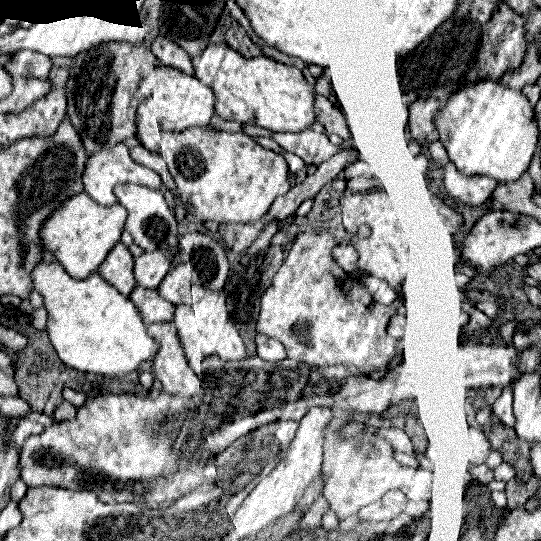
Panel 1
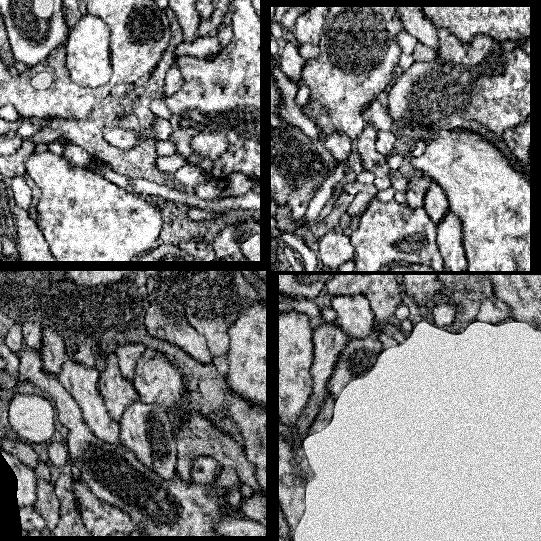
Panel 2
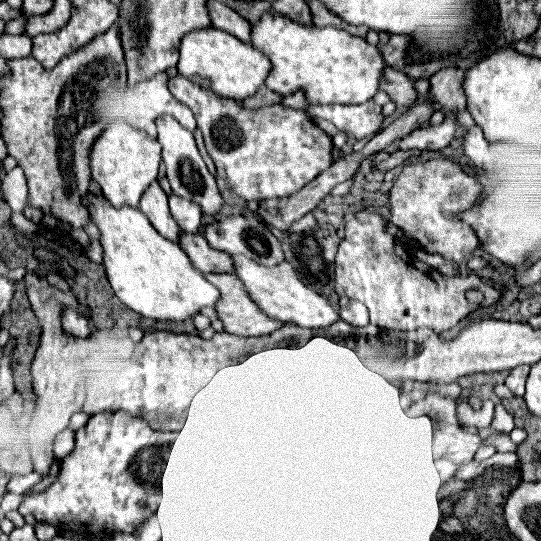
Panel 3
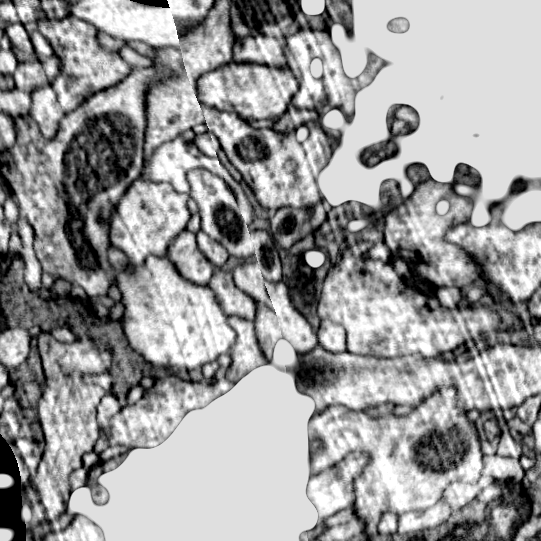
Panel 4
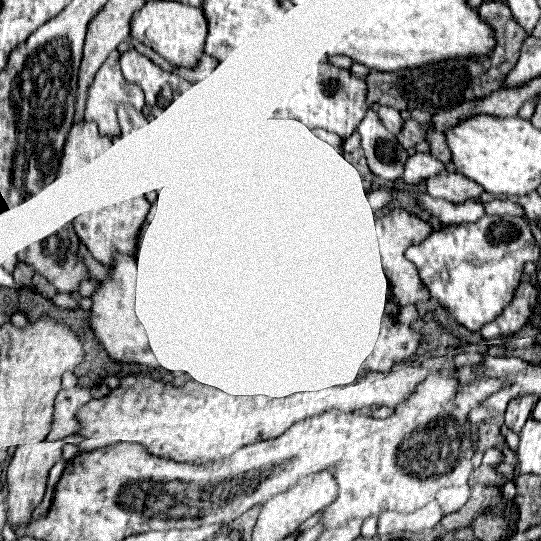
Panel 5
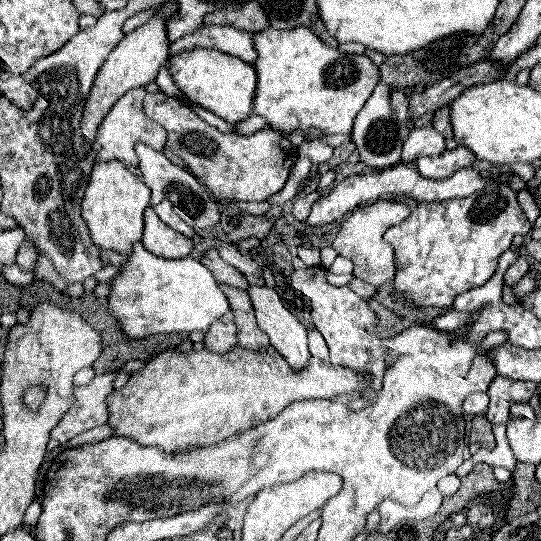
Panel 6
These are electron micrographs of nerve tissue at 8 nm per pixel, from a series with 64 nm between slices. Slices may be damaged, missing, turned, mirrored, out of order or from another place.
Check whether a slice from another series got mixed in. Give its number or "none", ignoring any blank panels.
2

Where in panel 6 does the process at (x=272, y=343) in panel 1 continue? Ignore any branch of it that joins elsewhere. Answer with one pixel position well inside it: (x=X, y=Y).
(x=318, y=344)

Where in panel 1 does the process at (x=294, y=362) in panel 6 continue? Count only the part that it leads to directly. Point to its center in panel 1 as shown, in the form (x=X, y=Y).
(x=206, y=327)

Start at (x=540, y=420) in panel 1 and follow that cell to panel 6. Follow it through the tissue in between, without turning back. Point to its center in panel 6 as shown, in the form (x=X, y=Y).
(x=532, y=438)

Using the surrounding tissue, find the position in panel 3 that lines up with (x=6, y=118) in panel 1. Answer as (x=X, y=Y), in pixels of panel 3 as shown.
(x=52, y=36)

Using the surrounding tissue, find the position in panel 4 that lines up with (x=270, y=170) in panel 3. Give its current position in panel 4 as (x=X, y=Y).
(x=288, y=181)

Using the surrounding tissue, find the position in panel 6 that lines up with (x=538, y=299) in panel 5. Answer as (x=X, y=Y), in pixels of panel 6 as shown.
(x=519, y=267)

